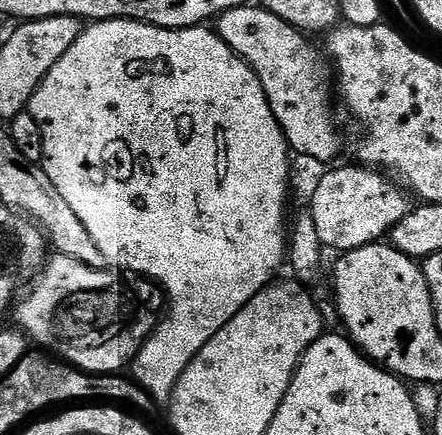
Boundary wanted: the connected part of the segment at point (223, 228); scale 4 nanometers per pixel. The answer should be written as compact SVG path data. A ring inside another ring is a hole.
M128 19L91 22L72 49L52 65L30 98L28 108L28 114L36 117L36 125L40 125L40 133L44 133L42 158L48 177L52 177L52 185L56 185L60 197L68 201L72 213L84 221L84 229L88 229L92 241L100 253L104 253L107 264L123 272L135 271L138 275L155 279L170 298L170 312L167 315L165 312L164 318L154 328L154 334L132 360L134 382L158 405L169 404L174 396L174 387L196 353L200 353L200 349L204 349L204 345L208 345L208 341L212 341L212 337L216 337L216 333L220 333L220 329L224 329L224 325L228 325L228 321L232 321L232 317L236 317L236 313L256 297L256 293L270 286L277 276L274 274L286 259L286 194L290 191L292 152L254 70L220 38L217 30L206 29L202 25L180 29L157 28L156 25Z

